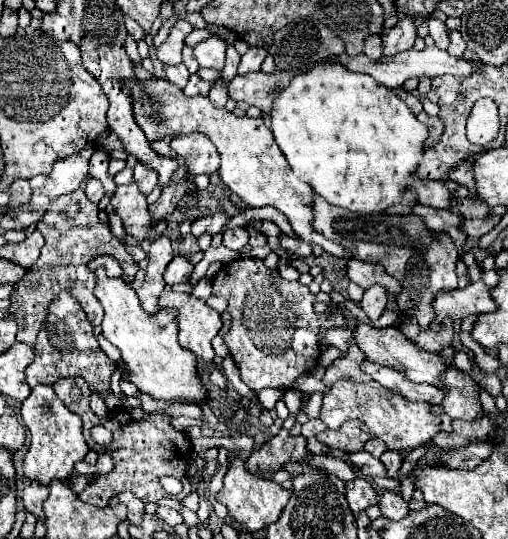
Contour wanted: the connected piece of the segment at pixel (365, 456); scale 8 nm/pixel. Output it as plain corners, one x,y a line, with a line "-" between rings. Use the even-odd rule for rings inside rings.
365,450
349,454
349,462
361,472
361,476
385,476
387,478
387,470
385,470
383,462
377,460
377,458
373,458

